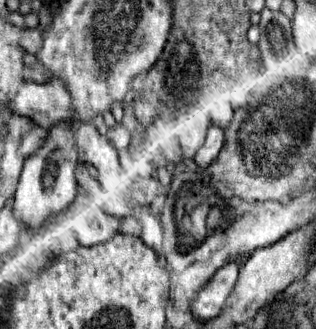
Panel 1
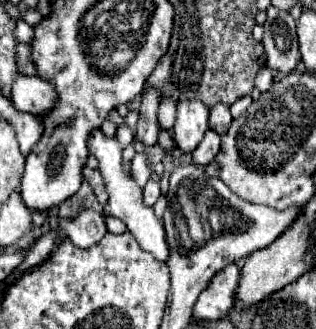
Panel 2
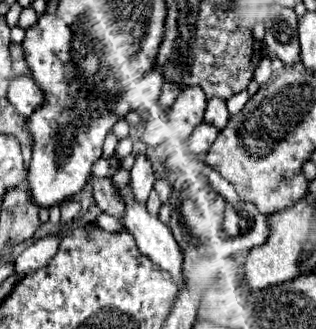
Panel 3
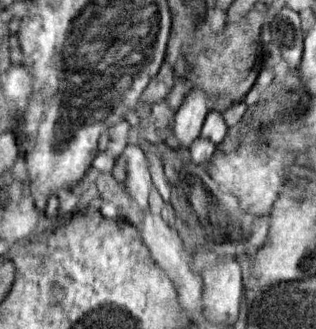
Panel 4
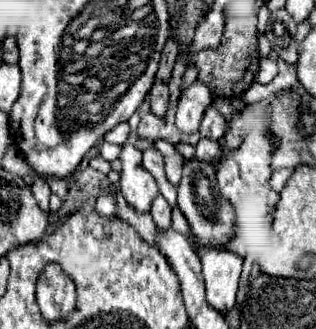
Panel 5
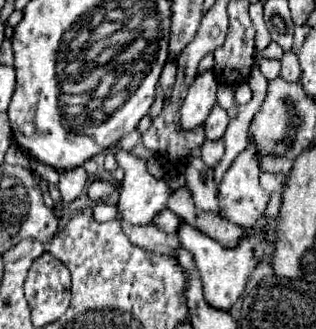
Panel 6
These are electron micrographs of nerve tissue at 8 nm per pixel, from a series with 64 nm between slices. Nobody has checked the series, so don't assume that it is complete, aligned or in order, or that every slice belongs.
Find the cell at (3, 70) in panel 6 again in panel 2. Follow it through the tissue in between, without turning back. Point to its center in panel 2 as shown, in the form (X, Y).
(35, 96)

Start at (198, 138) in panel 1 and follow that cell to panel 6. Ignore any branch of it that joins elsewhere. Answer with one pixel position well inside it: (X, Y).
(201, 98)

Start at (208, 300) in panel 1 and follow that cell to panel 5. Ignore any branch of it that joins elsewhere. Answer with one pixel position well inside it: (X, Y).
(222, 270)

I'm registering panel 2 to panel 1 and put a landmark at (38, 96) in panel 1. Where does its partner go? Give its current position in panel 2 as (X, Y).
(41, 93)

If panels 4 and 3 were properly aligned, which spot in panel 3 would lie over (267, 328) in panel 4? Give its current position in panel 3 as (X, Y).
(263, 326)

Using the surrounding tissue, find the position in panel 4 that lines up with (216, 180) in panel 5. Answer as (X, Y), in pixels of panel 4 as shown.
(209, 181)

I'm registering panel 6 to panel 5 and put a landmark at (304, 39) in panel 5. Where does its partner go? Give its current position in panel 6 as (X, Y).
(302, 33)

